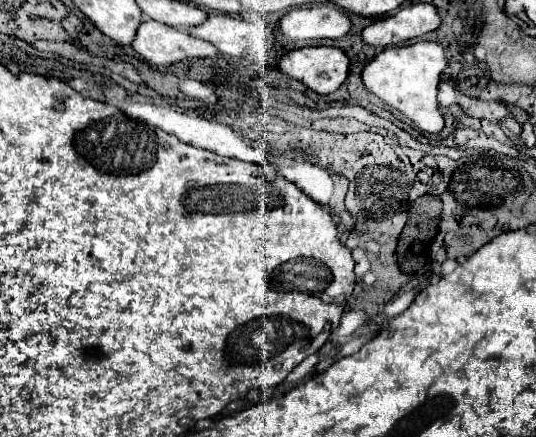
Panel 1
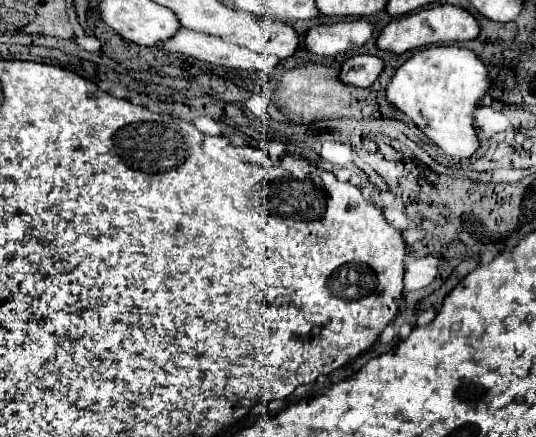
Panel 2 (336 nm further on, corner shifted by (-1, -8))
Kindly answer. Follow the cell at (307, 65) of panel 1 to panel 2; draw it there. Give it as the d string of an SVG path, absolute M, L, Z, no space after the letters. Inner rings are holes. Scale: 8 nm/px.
M354 55L340 67L340 81L354 87L370 87L382 73L384 63L374 55Z

